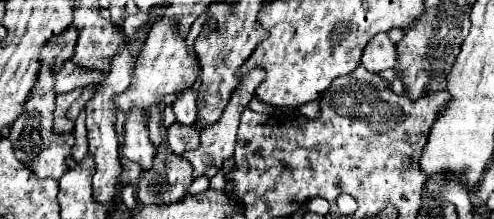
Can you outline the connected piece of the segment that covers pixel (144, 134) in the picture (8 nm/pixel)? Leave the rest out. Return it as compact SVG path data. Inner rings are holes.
M132 109L132 113L126 115L124 145L120 147L120 151L130 161L136 161L142 169L152 167L154 147L148 139L148 125L146 125L144 113L140 109Z

